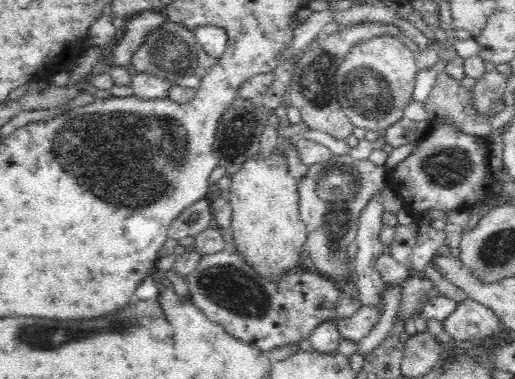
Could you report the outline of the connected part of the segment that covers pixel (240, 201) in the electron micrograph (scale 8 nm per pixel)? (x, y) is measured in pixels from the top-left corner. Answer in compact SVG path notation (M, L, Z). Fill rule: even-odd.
M280 146L274 156L264 160L249 159L243 167L232 175L232 183L227 190L232 207L231 235L234 239L233 250L243 258L245 264L253 267L259 276L267 282L279 283L292 272L303 255L307 239L307 226L301 219L298 204L298 189L296 179L289 173Z

